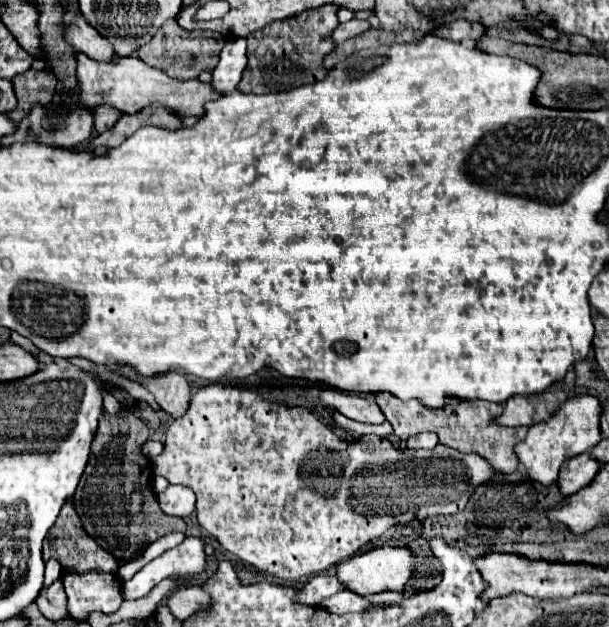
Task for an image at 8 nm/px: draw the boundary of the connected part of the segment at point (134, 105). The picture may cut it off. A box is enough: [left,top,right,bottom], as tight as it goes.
[78,54,220,118]

